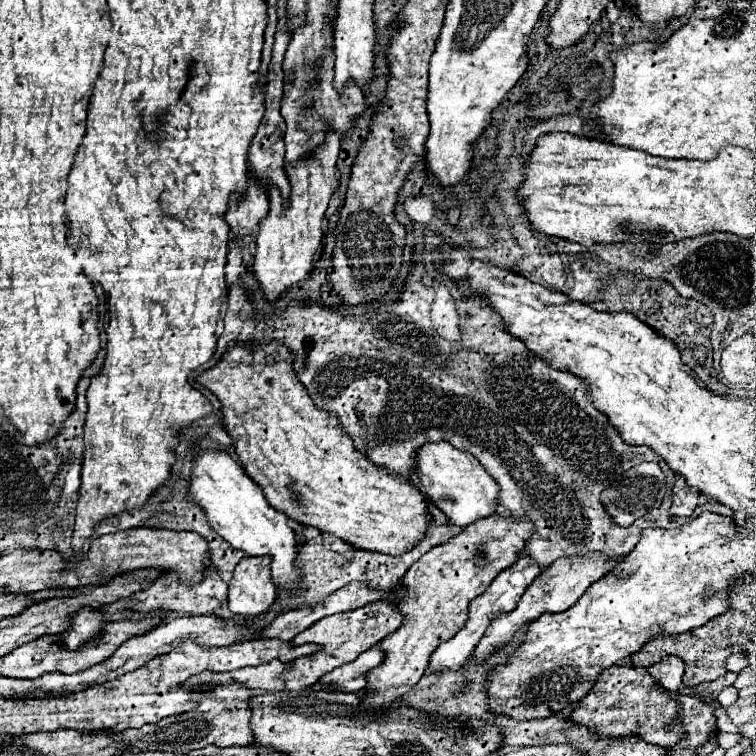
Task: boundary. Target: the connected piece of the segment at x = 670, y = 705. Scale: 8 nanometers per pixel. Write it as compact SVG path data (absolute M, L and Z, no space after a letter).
M612 666L608 668L608 672L602 672L600 680L596 680L592 690L580 700L580 704L574 706L570 718L606 736L638 734L646 742L668 748L676 744L682 736L680 726L670 726L676 720L676 712L678 702L670 698L664 688L658 688L656 680L644 668Z

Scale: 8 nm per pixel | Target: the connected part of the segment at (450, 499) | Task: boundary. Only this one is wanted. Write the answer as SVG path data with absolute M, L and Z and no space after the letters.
M434 442L424 444L416 452L416 458L418 458L418 478L422 480L424 494L446 514L450 524L466 528L474 520L488 518L498 512L500 486L472 454L460 452L448 442Z

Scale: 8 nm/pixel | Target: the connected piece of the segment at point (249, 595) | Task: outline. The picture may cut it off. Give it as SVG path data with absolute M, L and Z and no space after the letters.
M270 556L242 558L228 586L228 608L232 614L264 614L276 598L276 586L270 578Z

